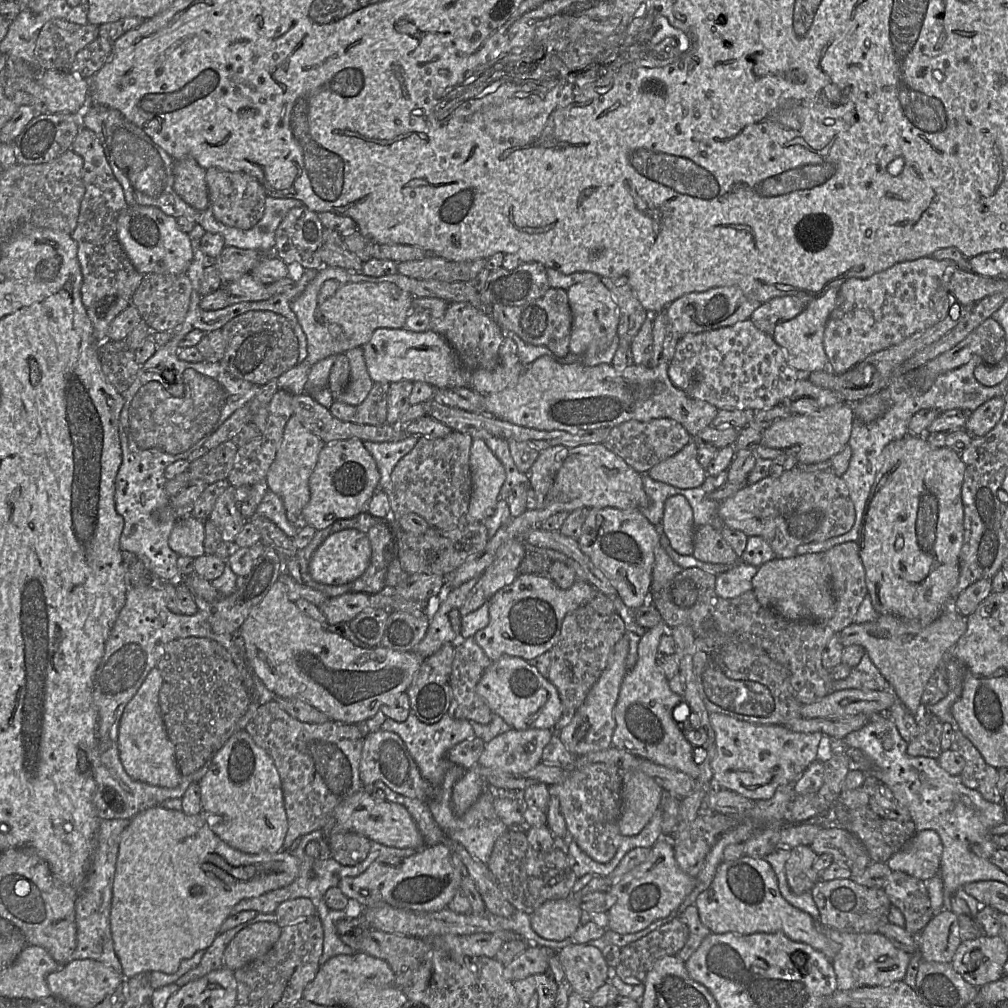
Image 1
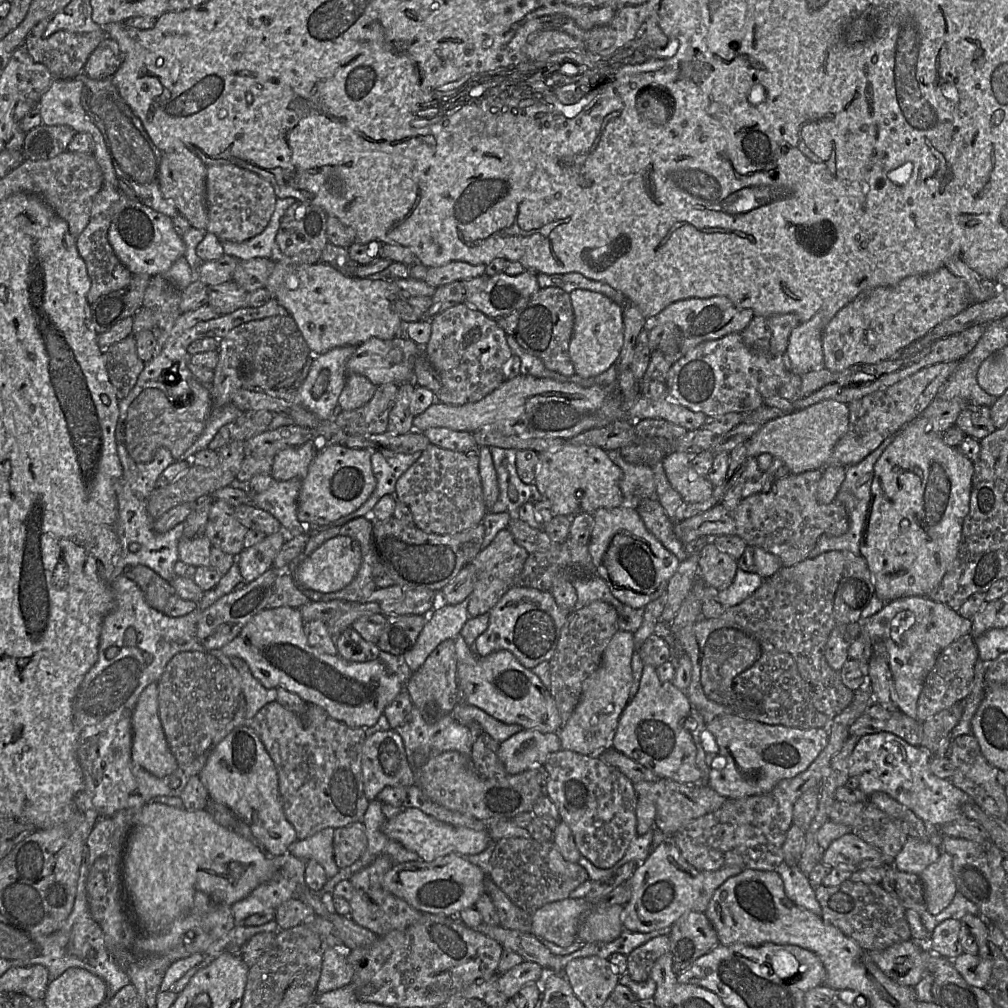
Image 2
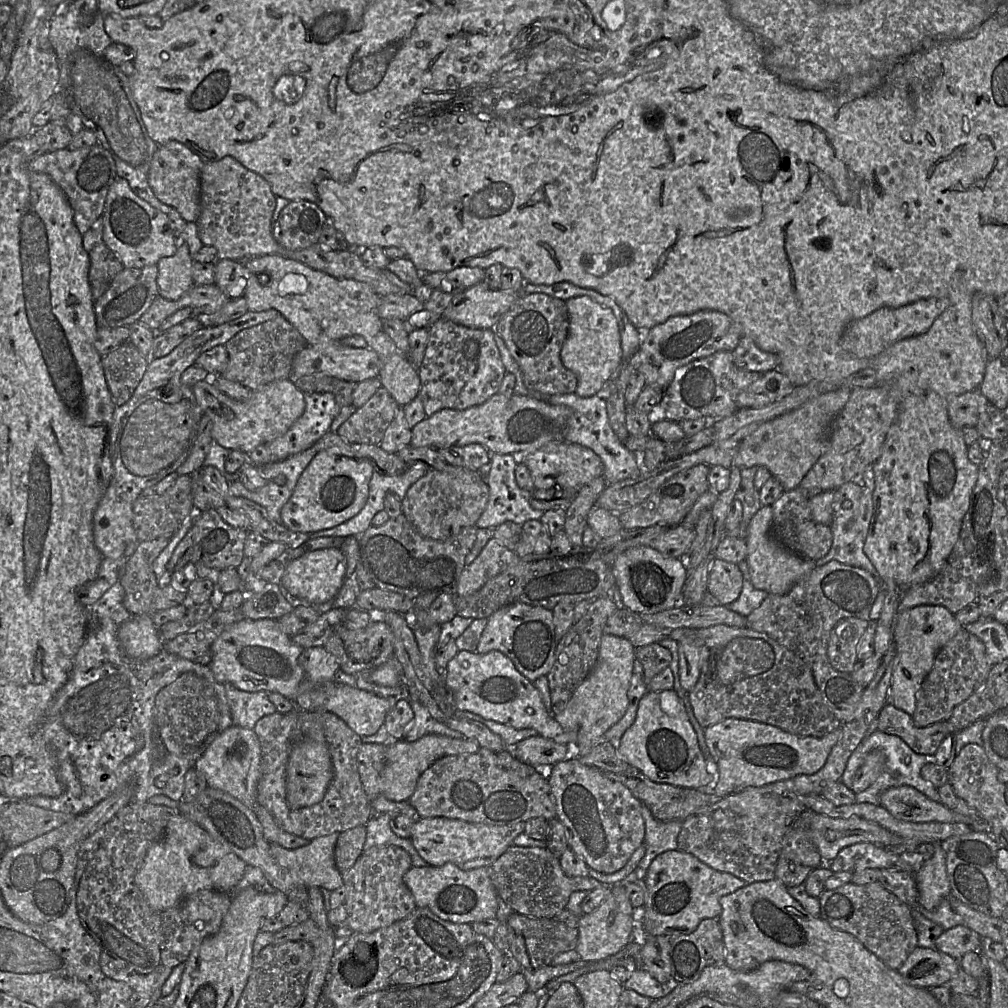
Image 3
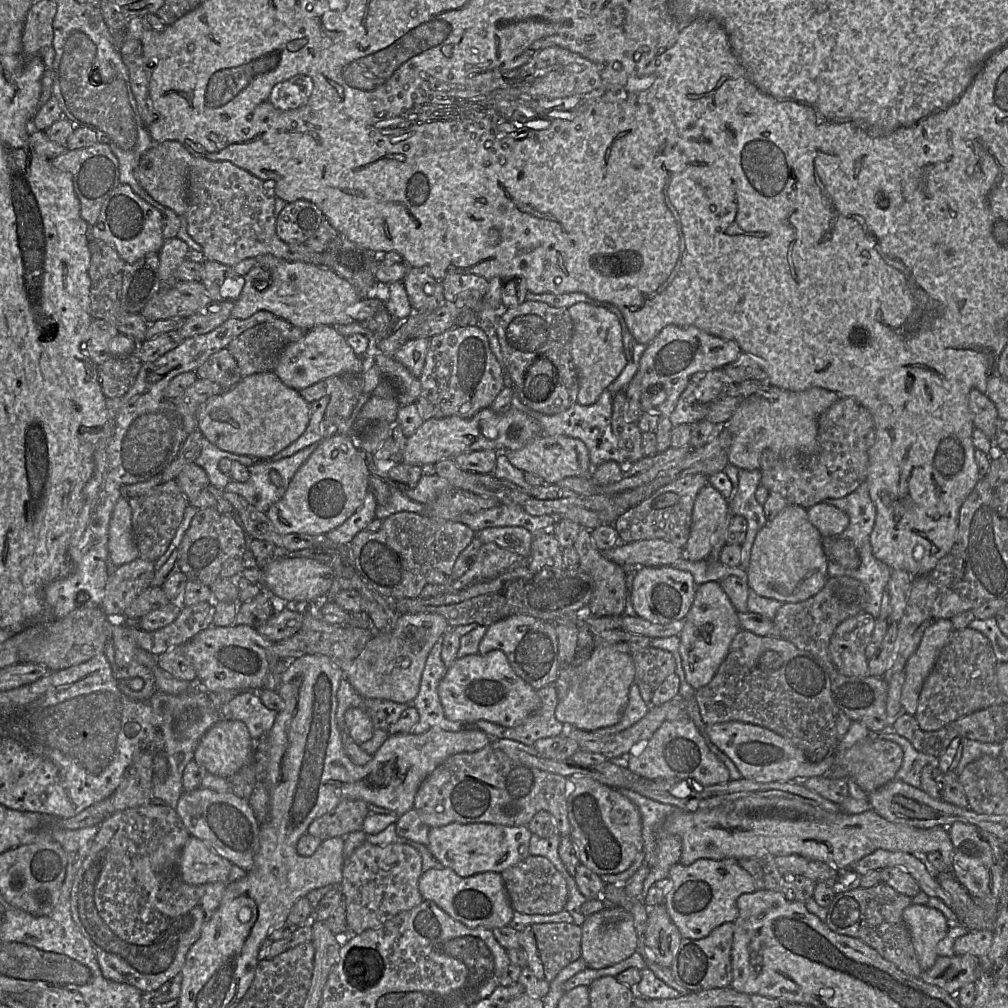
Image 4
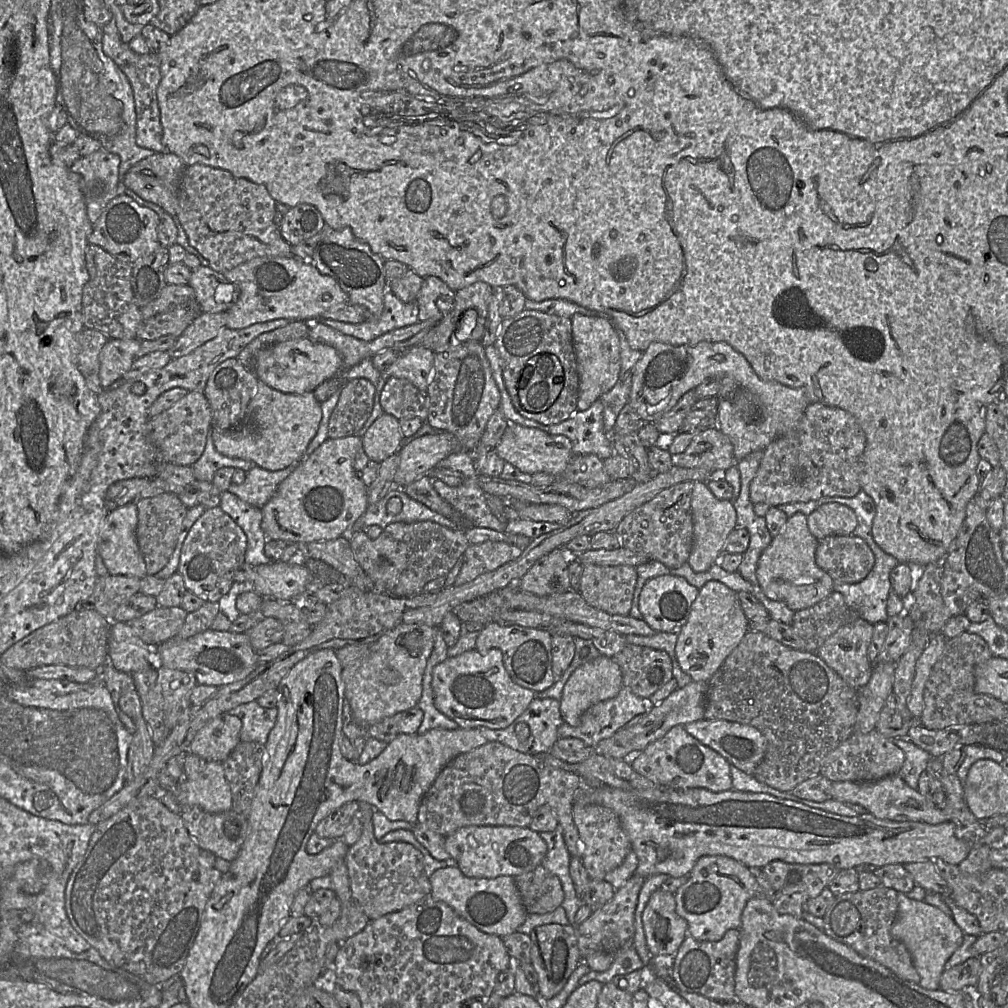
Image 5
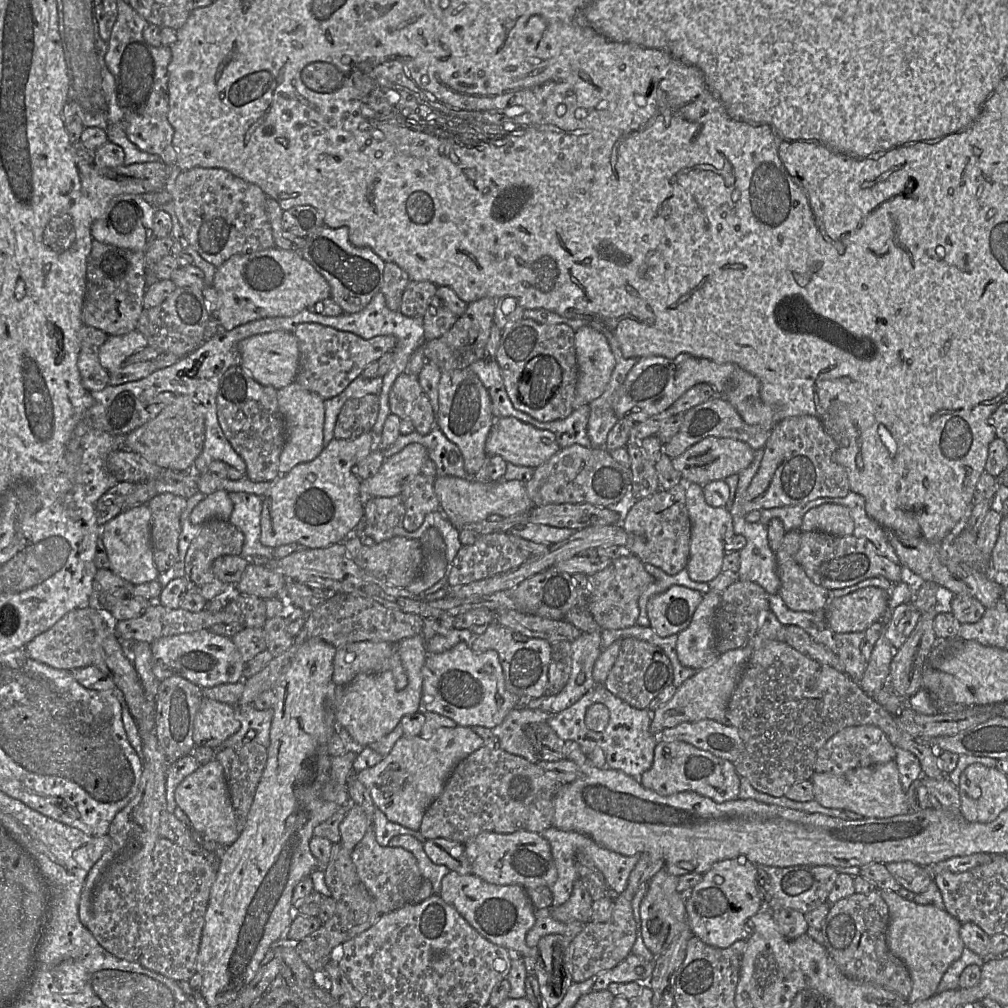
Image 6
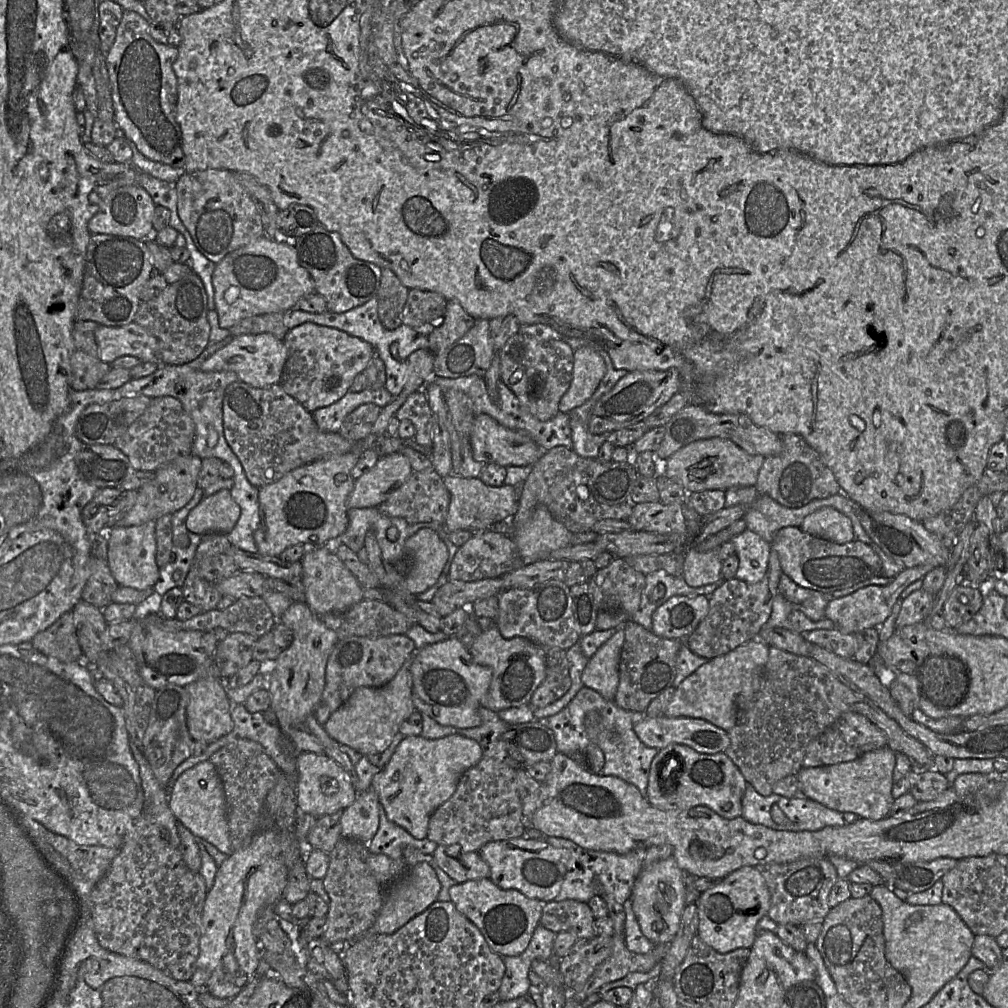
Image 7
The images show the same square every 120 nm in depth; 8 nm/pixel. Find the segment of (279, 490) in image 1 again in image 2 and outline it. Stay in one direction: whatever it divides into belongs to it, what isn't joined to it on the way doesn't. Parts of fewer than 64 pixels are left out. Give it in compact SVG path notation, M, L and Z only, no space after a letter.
M311 444L280 450L273 458L270 476L274 481L304 479L316 453Z

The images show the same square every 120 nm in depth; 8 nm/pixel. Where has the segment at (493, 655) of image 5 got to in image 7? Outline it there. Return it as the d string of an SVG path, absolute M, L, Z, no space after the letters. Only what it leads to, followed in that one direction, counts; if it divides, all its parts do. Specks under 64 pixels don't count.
M449 637L417 650L410 671L412 699L417 711L426 713L445 726L463 729L482 724L478 709L489 689L492 669L476 664L469 650L457 637Z

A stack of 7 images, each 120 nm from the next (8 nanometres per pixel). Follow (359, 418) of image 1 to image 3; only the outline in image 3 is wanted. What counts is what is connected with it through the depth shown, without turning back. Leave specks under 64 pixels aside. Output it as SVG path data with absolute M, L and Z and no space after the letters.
M381 386L336 432L350 443L379 445L399 407L389 391Z

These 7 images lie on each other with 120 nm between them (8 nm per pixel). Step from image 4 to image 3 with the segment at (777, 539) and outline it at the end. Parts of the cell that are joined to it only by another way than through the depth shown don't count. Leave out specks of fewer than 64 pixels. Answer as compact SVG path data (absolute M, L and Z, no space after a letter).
M763 505L754 514L746 527L745 541L747 546L746 561L749 580L759 590L769 594L782 595L795 584L802 581L815 567L815 561L807 560L781 545L771 534L771 505Z

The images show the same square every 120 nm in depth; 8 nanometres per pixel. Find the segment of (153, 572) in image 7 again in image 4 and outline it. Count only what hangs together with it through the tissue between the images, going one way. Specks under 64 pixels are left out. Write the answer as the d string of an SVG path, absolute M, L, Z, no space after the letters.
M120 498L113 509L108 530L109 560L117 567L140 557L131 518L128 499Z

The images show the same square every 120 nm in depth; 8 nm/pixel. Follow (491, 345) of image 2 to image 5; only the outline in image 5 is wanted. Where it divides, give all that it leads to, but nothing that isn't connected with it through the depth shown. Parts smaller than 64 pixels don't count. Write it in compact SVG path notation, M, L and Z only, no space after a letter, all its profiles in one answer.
M454 336L454 343L446 351L441 353L434 353L434 370L425 397L428 400L428 417L426 423L432 426L436 431L446 431L452 433L460 440L464 450L470 452L471 454L474 454L474 449L480 442L480 439L486 429L486 425L489 421L489 418L499 409L499 404L501 400L500 391L493 378L490 364L485 354L485 347L482 345L481 341L469 340L466 342L459 342L455 339Z

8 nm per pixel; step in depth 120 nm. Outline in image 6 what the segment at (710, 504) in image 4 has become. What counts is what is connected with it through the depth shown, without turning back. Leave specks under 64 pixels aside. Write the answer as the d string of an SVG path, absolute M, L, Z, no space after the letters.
M686 483L686 507L691 521L690 553L687 564L688 575L696 582L709 582L722 572L725 545L735 535L733 516L729 507L712 507L704 498L703 486Z

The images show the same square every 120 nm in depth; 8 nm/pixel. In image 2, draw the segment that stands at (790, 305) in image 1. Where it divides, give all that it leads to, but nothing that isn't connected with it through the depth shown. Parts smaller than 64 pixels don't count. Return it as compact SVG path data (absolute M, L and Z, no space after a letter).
M792 313L755 316L741 336L752 350L785 357L789 336L798 324L798 317Z

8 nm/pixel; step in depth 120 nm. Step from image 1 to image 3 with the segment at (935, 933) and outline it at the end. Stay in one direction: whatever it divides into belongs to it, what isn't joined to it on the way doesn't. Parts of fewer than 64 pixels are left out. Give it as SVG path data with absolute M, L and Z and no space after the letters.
M961 924L944 931L936 939L935 949L960 961L966 953L980 951L983 943L977 932Z

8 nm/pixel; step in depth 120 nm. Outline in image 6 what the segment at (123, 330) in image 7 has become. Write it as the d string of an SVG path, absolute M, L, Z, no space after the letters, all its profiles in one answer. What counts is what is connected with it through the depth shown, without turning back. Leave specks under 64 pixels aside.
M138 330L120 335L109 335L99 348L99 361L109 374L118 370L124 361L148 345L146 337Z

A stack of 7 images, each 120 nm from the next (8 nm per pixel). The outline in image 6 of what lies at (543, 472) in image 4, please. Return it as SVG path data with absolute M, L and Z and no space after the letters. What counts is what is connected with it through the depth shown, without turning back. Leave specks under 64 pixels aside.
M515 417L495 418L485 441L485 453L488 457L501 456L507 463L517 466L536 468L560 450L555 435Z

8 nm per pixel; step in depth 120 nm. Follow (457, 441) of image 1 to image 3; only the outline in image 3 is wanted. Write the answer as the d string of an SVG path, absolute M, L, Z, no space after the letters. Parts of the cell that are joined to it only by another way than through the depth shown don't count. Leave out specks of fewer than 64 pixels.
M448 466L445 471L428 469L402 499L403 514L424 537L447 540L463 528L476 525L489 501L485 477L478 471Z

